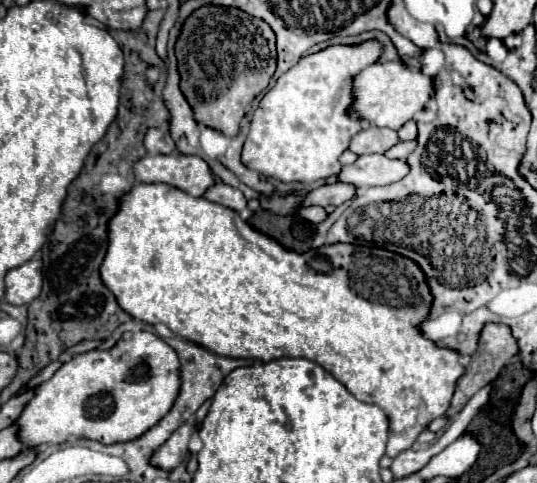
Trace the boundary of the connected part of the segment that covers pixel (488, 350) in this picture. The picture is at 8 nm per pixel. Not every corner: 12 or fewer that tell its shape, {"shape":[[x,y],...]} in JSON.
{"shape":[[487,324],[457,382],[455,416],[519,354],[505,324]]}

